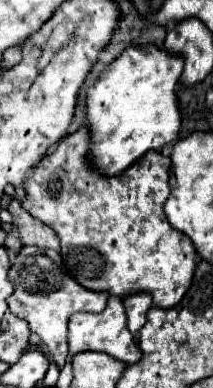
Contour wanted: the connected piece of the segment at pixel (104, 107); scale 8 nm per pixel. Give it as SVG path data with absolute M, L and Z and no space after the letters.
M154 44L128 46L122 56L102 70L86 100L86 124L92 134L90 158L102 174L122 174L148 150L160 150L178 138L182 126L178 102L182 70L184 58Z

